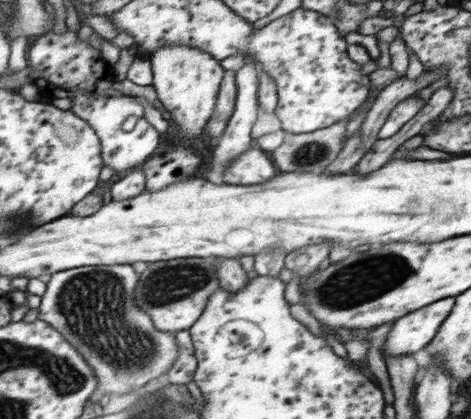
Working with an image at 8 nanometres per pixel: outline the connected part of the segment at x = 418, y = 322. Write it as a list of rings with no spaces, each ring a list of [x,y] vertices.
[[[442,298],[426,310],[416,310],[392,324],[382,345],[383,356],[420,355],[424,346],[436,336],[440,324],[450,315],[454,298]]]

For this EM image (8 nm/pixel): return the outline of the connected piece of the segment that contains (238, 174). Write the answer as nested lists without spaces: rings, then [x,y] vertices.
[[[256,146],[232,162],[232,166],[224,175],[224,181],[227,184],[242,184],[242,186],[262,185],[281,173],[282,170],[272,155]]]

